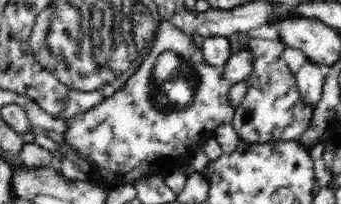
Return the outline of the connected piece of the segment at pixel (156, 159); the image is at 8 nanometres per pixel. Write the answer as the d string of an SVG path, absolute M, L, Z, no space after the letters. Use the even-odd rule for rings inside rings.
M164 19L156 28L143 62L127 82L100 104L65 118L67 130L61 135L78 157L89 164L87 180L93 185L115 188L117 185L134 185L149 175L161 178L163 172L167 172L167 166L173 164L175 158L187 154L193 144L207 138L207 134L213 134L218 126L232 124L237 108L231 103L232 86L220 66L207 62L202 46L193 41L192 35Z

